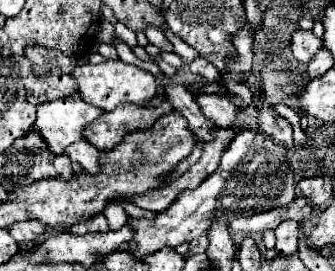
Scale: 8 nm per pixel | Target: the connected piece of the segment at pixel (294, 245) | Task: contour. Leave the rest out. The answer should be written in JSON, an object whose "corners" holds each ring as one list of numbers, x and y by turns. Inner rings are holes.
{"corners":[[282,221,276,227,276,251,278,255,292,255,298,251,298,223]]}

